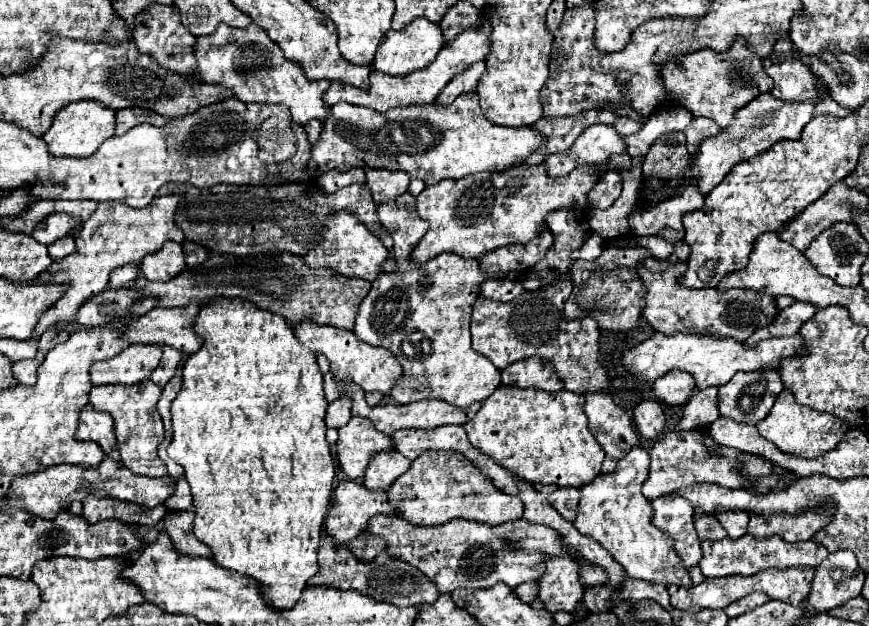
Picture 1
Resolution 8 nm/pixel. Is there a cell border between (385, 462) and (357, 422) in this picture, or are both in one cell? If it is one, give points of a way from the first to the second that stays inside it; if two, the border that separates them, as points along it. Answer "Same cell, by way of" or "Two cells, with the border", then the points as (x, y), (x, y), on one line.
Two cells, with the border (361, 481), (366, 472), (366, 467), (374, 455), (377, 455), (380, 451), (392, 452), (394, 449)

